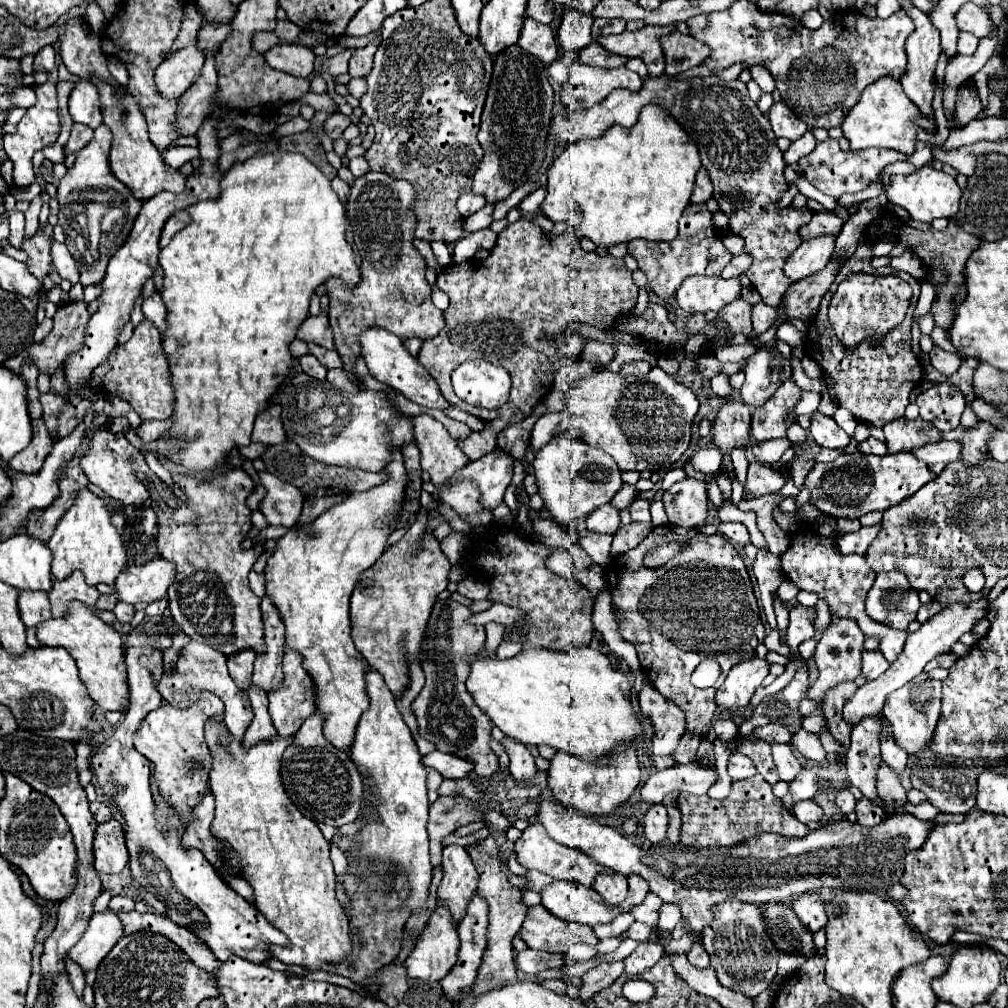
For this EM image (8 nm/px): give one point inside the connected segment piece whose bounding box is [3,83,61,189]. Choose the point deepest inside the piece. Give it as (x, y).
(40, 127)

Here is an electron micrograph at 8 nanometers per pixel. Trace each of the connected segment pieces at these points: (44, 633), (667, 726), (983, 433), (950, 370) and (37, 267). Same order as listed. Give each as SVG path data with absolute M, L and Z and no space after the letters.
M71 603L69 615L65 619L51 619L39 625L37 639L49 647L63 647L77 663L81 681L89 689L89 697L105 711L121 711L129 709L129 683L127 683L127 667L125 667L125 643L121 633L95 617L89 607L83 603Z
M647 683L639 691L639 705L655 727L655 737L649 741L653 754L673 754L685 733L685 713Z
M977 421L977 425L965 429L963 437L957 439L961 443L961 463L965 467L979 467L989 457L989 441L993 439L995 431L997 431L997 427L993 423L989 423L989 421Z
M933 345L933 349L929 351L929 363L943 375L953 375L959 369L961 357L957 353L947 353L941 347Z
M47 225L45 231L37 231L31 239L25 239L23 251L29 255L27 269L35 277L39 277L39 281L51 271L51 245L49 245L51 233L53 229Z

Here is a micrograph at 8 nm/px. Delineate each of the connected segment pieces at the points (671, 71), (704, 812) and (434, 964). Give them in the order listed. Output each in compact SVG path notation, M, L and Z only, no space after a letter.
M679 31L663 35L661 47L665 53L665 75L671 75L671 77L701 65L703 57L707 57L707 45Z
M755 775L751 779L735 781L727 799L717 801L707 795L679 795L679 811L683 815L681 821L681 843L687 847L735 847L749 837L761 833L777 833L788 837L805 837L809 833L807 825L799 823L789 811L783 809L781 799L777 799L771 791L771 785Z
M439 907L431 917L417 947L405 961L409 979L441 981L457 963L459 937L447 909Z

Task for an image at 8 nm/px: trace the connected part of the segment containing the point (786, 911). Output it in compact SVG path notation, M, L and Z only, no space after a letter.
M767 903L767 917L771 919L771 939L781 953L799 953L805 957L817 953L813 945L813 935L807 933L807 929L799 927L799 919L789 905Z

